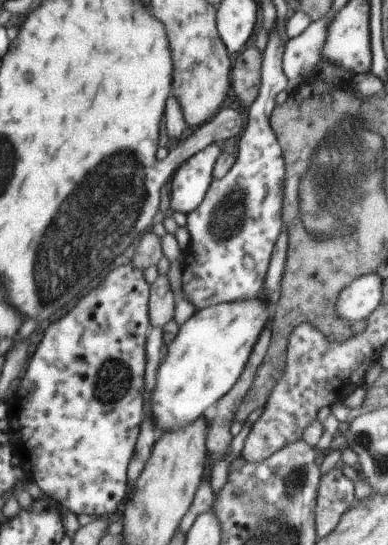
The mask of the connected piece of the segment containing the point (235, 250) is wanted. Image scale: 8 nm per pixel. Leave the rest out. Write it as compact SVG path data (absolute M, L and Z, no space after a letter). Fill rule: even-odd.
M276 29L267 34L267 43L263 52L264 59L260 72L260 90L258 96L252 100L246 112L246 126L238 136L236 143L238 152L232 166L222 178L213 179L206 189L204 200L192 212L186 215L185 229L188 231L189 248L183 254L180 264L181 272L177 275L181 282L181 294L191 302L193 311L230 301L239 301L255 297L264 288L265 272L269 258L273 254L272 244L280 230L280 200L282 198L282 180L284 180L284 163L276 135L269 125L269 116L275 105L275 97L281 90L285 90L286 77L281 67L281 58L284 56L285 42L277 35ZM242 256L250 256L255 261L253 270L242 267Z

